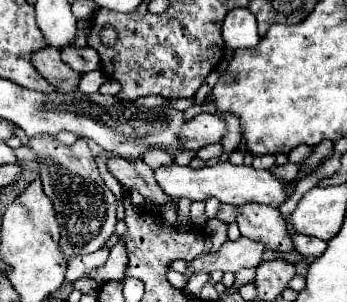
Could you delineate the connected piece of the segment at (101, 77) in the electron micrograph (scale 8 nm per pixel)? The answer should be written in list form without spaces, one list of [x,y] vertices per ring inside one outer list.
[[[101,70],[87,72],[87,74],[83,74],[83,76],[81,76],[81,80],[79,80],[79,90],[81,90],[83,94],[97,92],[97,90],[99,90],[99,86],[101,86],[105,80],[107,80],[107,76],[105,76],[105,74],[101,74]]]

